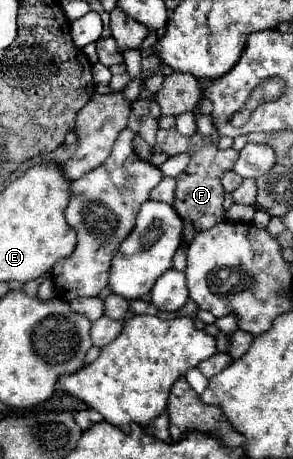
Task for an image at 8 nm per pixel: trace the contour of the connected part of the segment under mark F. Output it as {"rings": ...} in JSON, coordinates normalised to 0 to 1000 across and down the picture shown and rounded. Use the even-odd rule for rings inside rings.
{"rings":[[[601,279],[580,283],[539,283],[532,292],[532,309],[539,322],[553,322],[553,331],[567,331],[573,340],[601,340],[621,331],[648,336],[648,357],[635,366],[635,375],[608,388],[608,405],[601,405],[601,436],[594,436],[594,453],[621,475],[648,475],[669,492],[669,501],[703,501],[717,492],[730,492],[737,484],[751,484],[765,475],[765,410],[758,410],[758,379],[799,366],[805,353],[805,327],[799,322],[771,322],[751,327],[737,318],[717,314],[710,301],[683,296],[676,288],[655,301],[621,296]]]}

